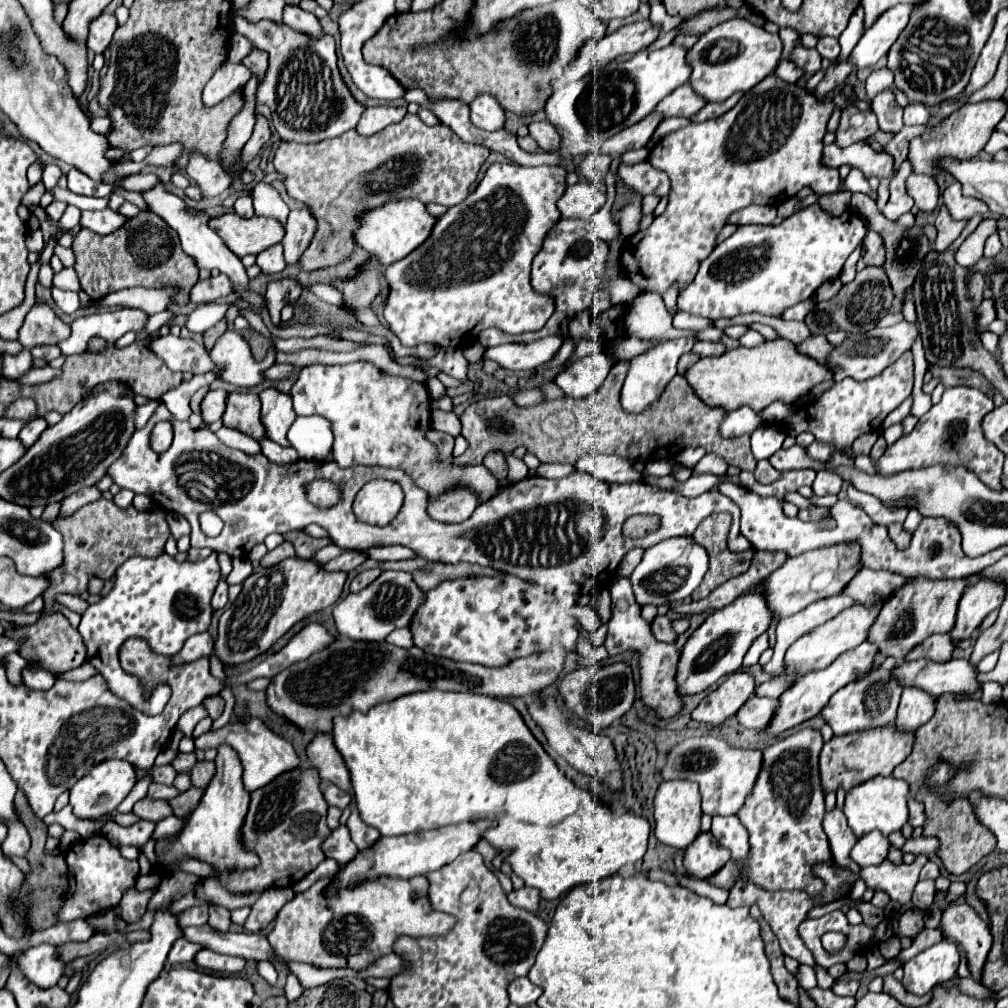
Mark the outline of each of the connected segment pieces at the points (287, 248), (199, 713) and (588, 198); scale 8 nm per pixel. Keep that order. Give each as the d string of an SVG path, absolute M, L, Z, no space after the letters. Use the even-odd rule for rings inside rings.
M290 210L284 230L281 244L285 261L296 264L316 234L316 220L312 220L312 214L308 210Z
M202 706L190 708L184 716L180 716L180 720L178 720L178 730L180 730L186 738L192 738L194 726L196 726L202 718L206 718L206 716L208 716L208 712L206 712Z
M580 180L578 184L566 188L562 198L558 200L558 210L562 212L562 218L588 220L604 206L604 202L606 202L606 192L600 192L594 184Z

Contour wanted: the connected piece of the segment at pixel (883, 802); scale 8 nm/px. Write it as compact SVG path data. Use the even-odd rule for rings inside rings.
M876 776L866 780L864 784L848 790L844 816L848 818L848 826L858 838L870 830L880 830L884 836L900 830L908 822L908 782L894 776Z

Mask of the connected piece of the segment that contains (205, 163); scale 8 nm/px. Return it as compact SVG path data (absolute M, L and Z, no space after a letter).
M200 154L190 156L186 174L198 182L204 196L218 196L220 192L228 190L234 180L226 170L220 168L218 162L208 160Z

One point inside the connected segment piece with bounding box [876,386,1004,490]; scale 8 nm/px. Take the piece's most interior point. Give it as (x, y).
(949, 433)

